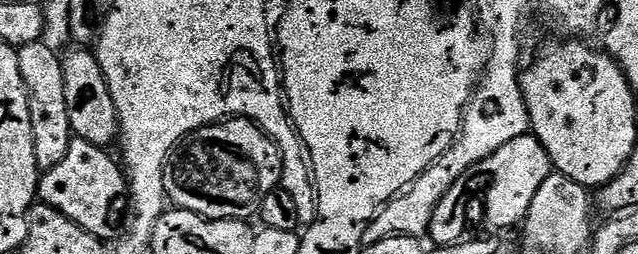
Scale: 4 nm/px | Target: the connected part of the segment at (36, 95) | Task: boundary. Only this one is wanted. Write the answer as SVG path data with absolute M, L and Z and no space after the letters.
M46 42L29 44L17 49L18 65L30 103L32 138L36 150L36 162L42 172L52 170L64 162L72 142L76 139L72 122L68 122L68 102L64 99L64 70L62 56L54 53Z

